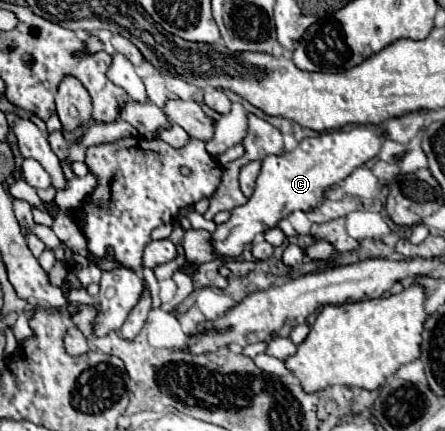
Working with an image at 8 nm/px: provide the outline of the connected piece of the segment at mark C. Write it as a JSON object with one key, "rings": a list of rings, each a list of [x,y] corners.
{"rings":[[[359,125],[345,131],[305,137],[295,151],[287,151],[283,155],[269,155],[263,161],[253,197],[245,205],[233,209],[231,219],[215,229],[213,245],[217,255],[237,257],[241,255],[243,247],[255,239],[255,235],[275,227],[279,219],[285,219],[297,209],[315,209],[321,203],[323,193],[333,183],[345,179],[353,169],[373,159],[381,151],[383,141],[385,135],[379,131],[379,125]]]}

